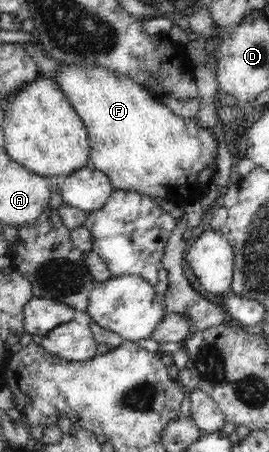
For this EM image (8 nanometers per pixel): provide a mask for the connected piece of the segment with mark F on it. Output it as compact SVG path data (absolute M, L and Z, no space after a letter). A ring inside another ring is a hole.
M68 63L58 65L60 69L54 73L53 79L87 127L90 164L109 177L114 189L134 190L153 199L165 199L179 206L196 201L200 197L201 187L196 176L210 164L214 164L216 171L219 141L213 135L212 127L200 127L200 121L197 121L196 117L174 115L160 99L126 75L117 75L104 67L83 67Z

